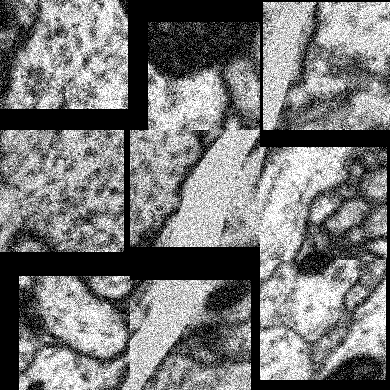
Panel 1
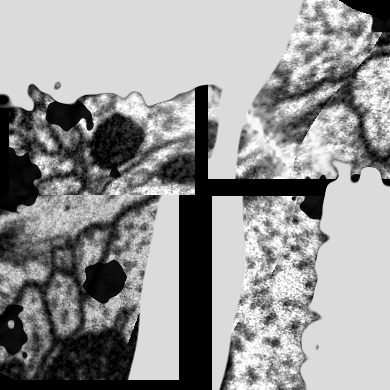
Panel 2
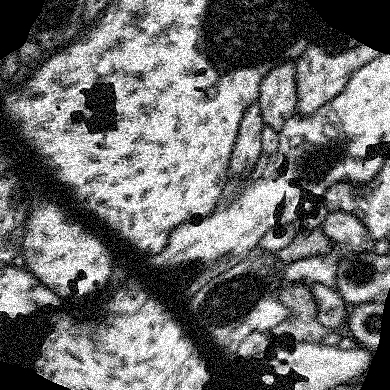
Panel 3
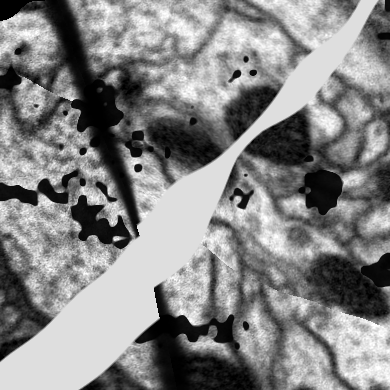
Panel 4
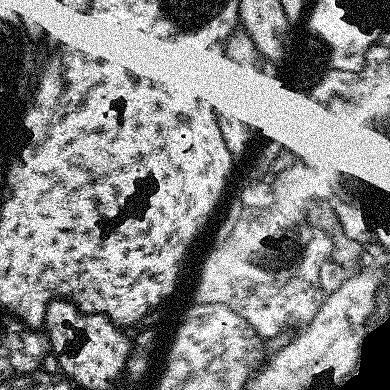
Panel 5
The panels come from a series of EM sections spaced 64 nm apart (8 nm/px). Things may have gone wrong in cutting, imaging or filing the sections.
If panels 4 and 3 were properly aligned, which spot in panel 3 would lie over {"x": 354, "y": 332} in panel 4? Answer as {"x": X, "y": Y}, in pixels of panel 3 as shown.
{"x": 361, "y": 109}

